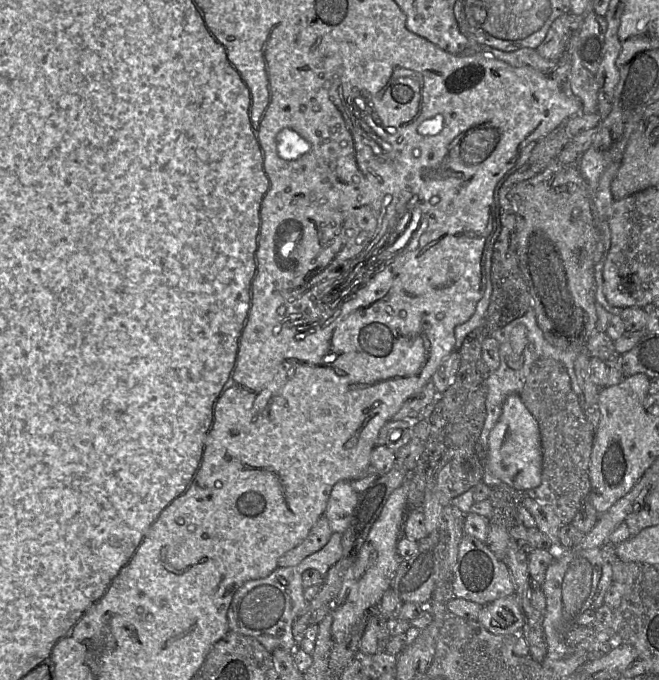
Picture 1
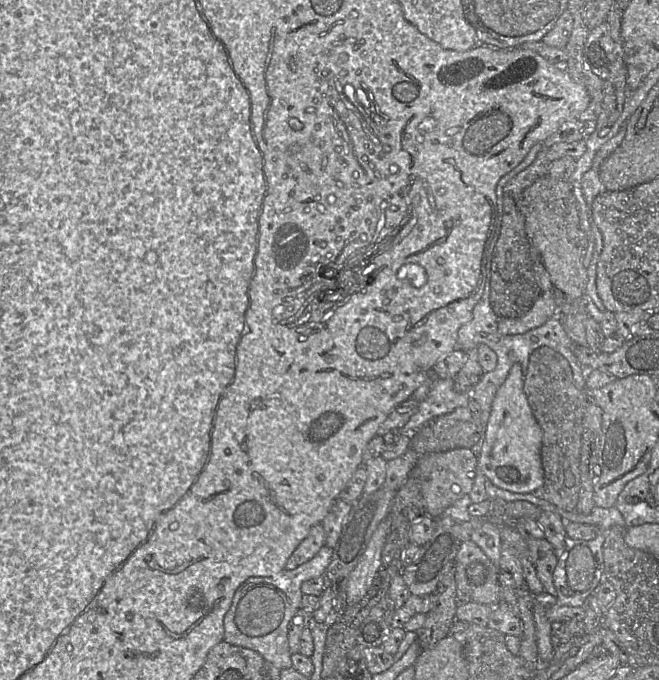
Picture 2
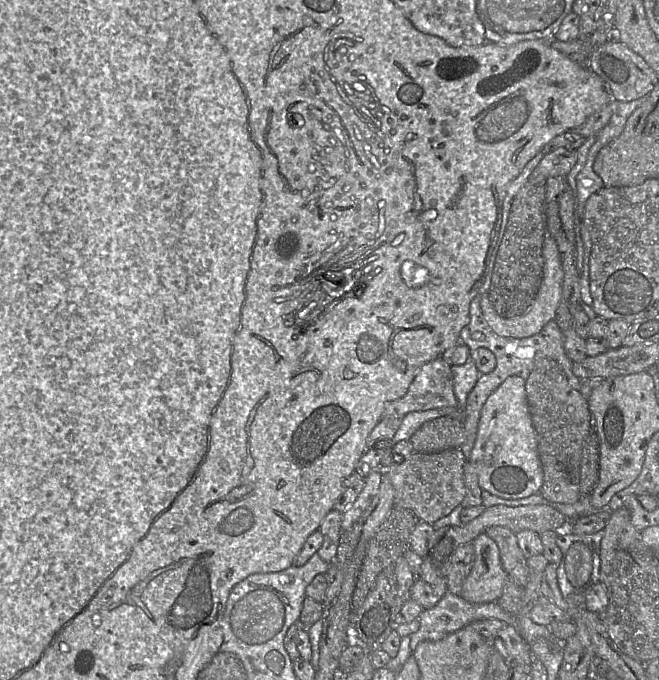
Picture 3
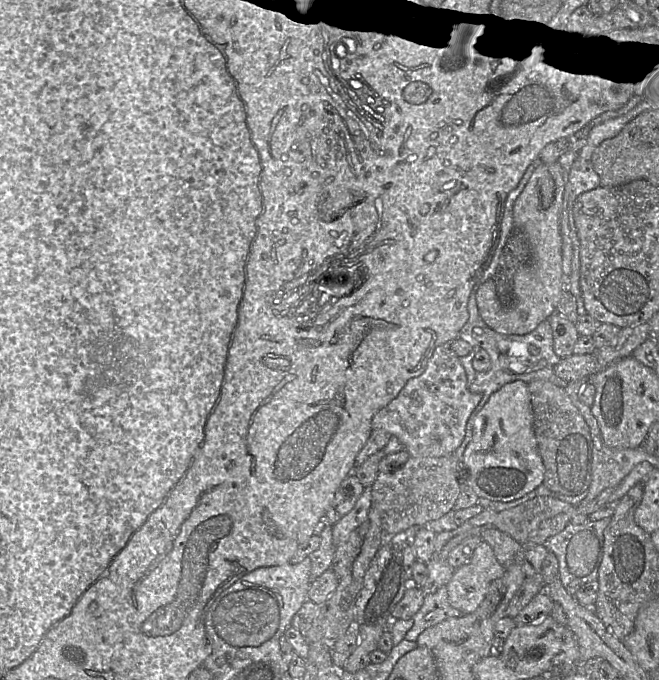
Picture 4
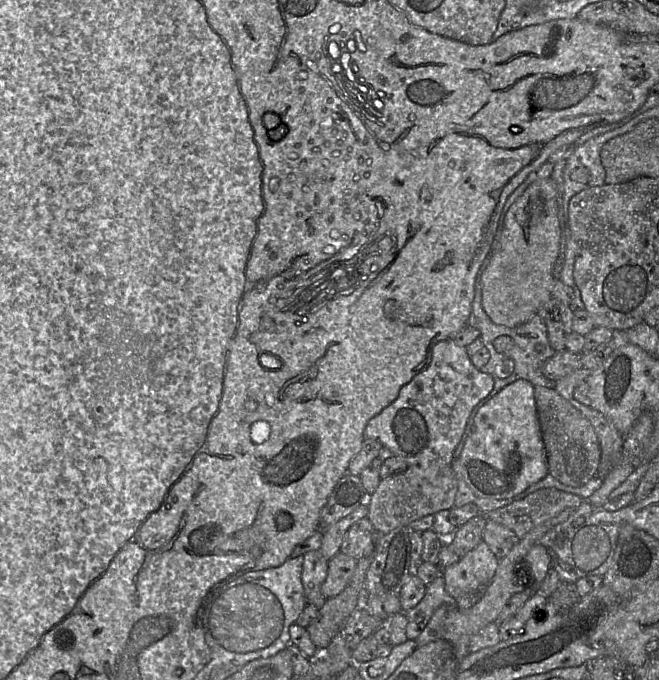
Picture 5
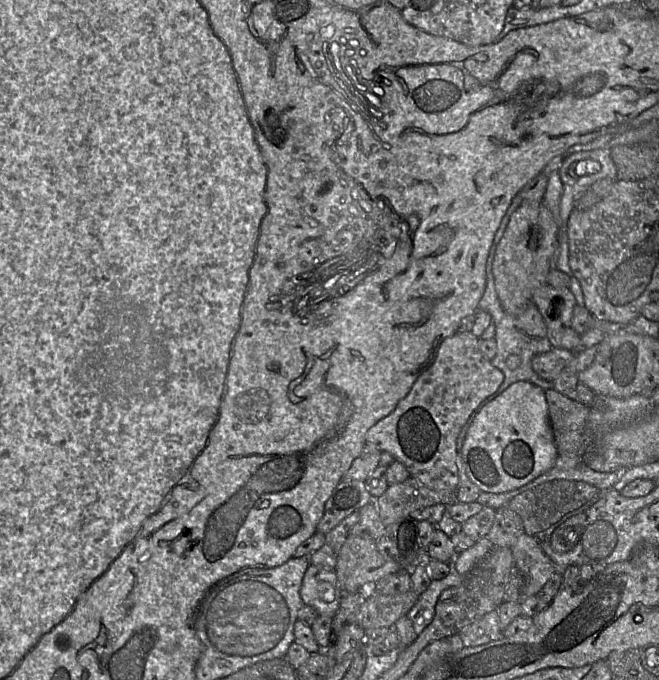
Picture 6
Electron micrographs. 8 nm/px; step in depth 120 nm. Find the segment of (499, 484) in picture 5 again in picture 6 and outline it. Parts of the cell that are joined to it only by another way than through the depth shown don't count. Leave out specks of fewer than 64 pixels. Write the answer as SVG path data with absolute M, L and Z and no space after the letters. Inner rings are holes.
M516 382L484 405L471 422L459 456L465 474L481 492L511 491L553 467L558 456L549 422L545 392L528 382Z

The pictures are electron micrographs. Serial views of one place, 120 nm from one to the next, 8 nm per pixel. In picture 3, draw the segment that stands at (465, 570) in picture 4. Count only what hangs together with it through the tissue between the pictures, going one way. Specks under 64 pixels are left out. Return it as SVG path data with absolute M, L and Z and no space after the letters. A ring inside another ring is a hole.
M485 532L472 543L476 558L463 582L461 596L474 604L498 601L509 577L502 565L499 547Z

